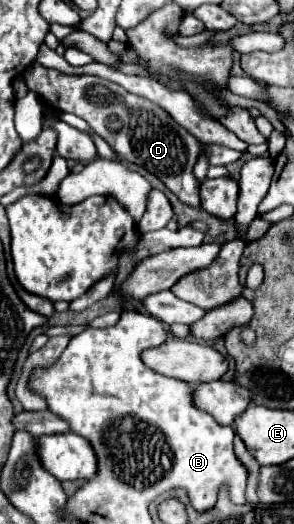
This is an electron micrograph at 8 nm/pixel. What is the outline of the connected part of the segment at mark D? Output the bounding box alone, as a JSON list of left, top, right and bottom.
[23,63,201,207]

